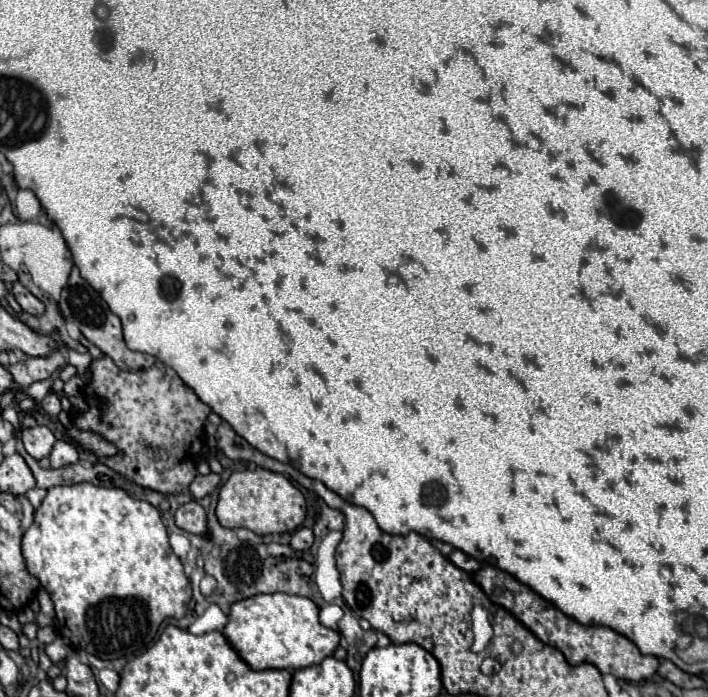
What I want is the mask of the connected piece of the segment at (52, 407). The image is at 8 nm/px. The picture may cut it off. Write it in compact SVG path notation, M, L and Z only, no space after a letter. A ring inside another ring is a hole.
M49 393L49 395L41 401L41 407L43 407L43 411L45 411L47 415L57 417L59 411L61 411L61 401L59 401L59 397L57 397L55 393Z

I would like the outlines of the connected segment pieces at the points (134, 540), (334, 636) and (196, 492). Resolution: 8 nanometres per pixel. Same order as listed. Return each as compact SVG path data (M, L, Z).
M77 483L77 485L67 485L67 487L51 487L47 489L47 497L43 499L41 507L35 511L35 521L33 525L25 531L23 535L23 557L27 563L27 569L31 575L35 575L41 585L49 591L53 605L55 605L55 631L67 639L73 647L79 647L99 659L119 659L119 657L137 657L145 653L157 635L157 629L163 619L175 617L181 619L187 613L187 605L191 601L191 583L183 573L183 563L181 559L173 553L169 539L167 539L167 529L161 521L161 513L147 501L133 499L129 497L123 489L117 487L97 487L93 483Z
M269 593L255 595L231 605L229 623L223 633L241 657L253 669L303 669L319 665L325 657L331 657L339 645L341 633L319 623L319 607L309 597Z
M209 473L209 475L197 475L195 479L193 479L193 483L191 483L191 493L193 493L193 497L195 499L201 499L201 497L205 497L205 495L209 495L217 485L219 485L219 481L221 481L221 477L217 475L217 473Z

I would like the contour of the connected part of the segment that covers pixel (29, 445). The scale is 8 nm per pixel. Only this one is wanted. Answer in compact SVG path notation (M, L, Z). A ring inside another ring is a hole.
M37 425L33 429L23 429L21 439L23 439L27 453L31 457L35 457L37 461L43 457L49 457L49 453L53 451L53 445L57 441L55 435L45 425Z

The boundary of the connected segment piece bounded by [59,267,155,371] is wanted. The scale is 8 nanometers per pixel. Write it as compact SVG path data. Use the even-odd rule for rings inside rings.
M73 267L71 277L69 277L69 285L65 287L65 291L61 293L61 301L59 301L59 309L61 315L69 321L75 323L81 333L93 343L97 345L105 355L109 355L117 367L125 369L125 371L137 371L137 369L149 369L155 363L155 357L147 355L147 353L139 353L139 351L131 351L127 349L125 341L123 341L123 333L121 333L121 321L117 315L111 313L111 309L107 307L107 303L101 299L101 295L89 287L89 283L79 275L79 269Z

